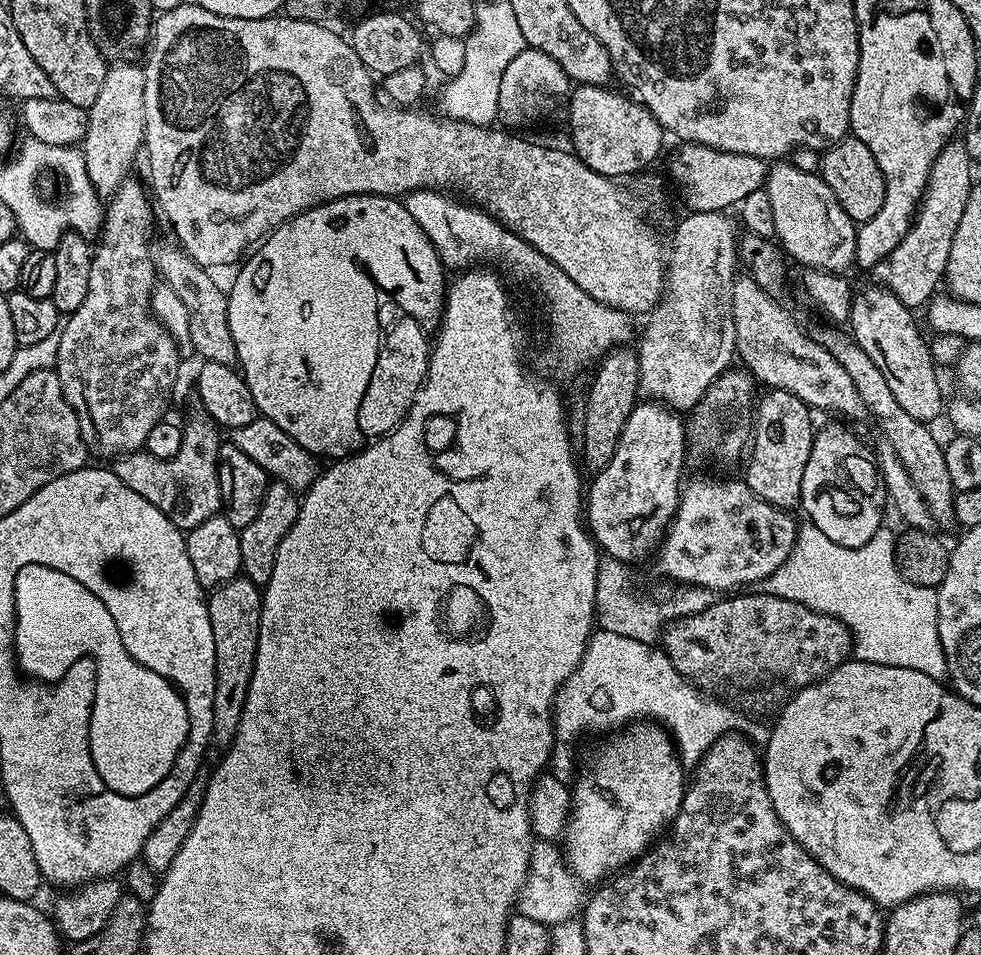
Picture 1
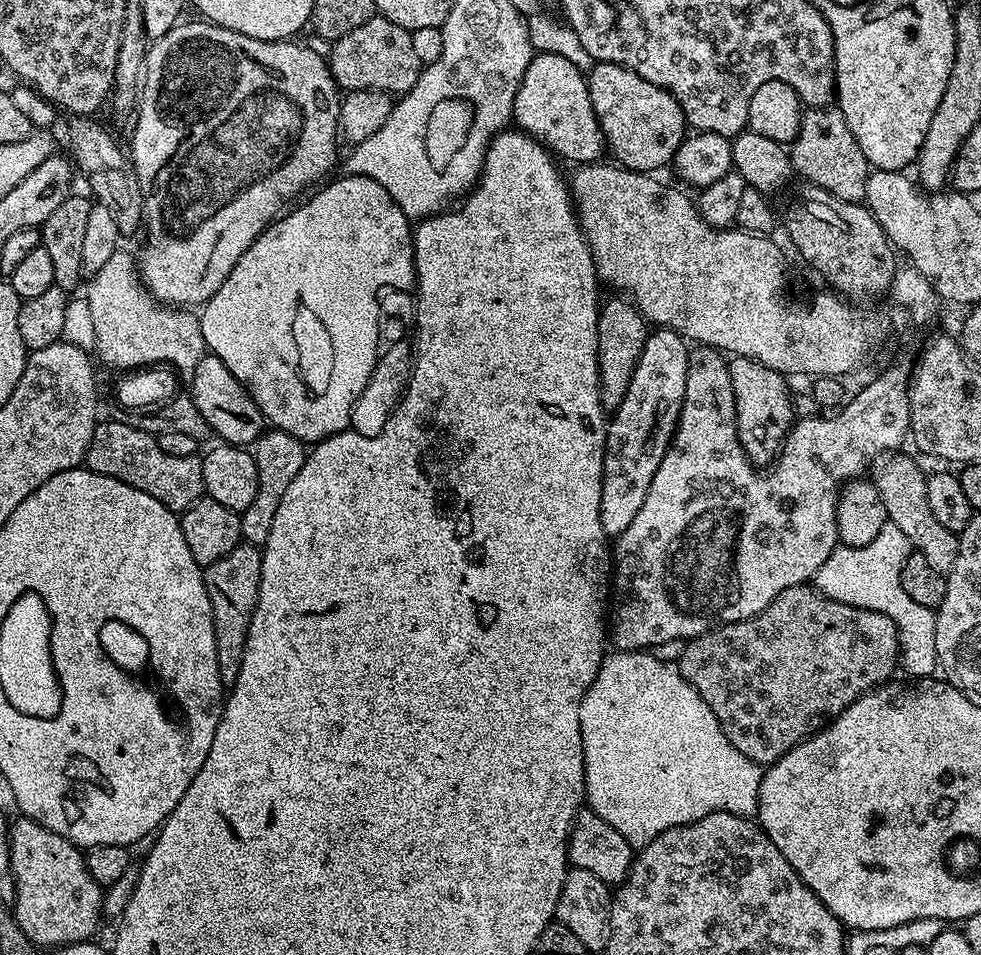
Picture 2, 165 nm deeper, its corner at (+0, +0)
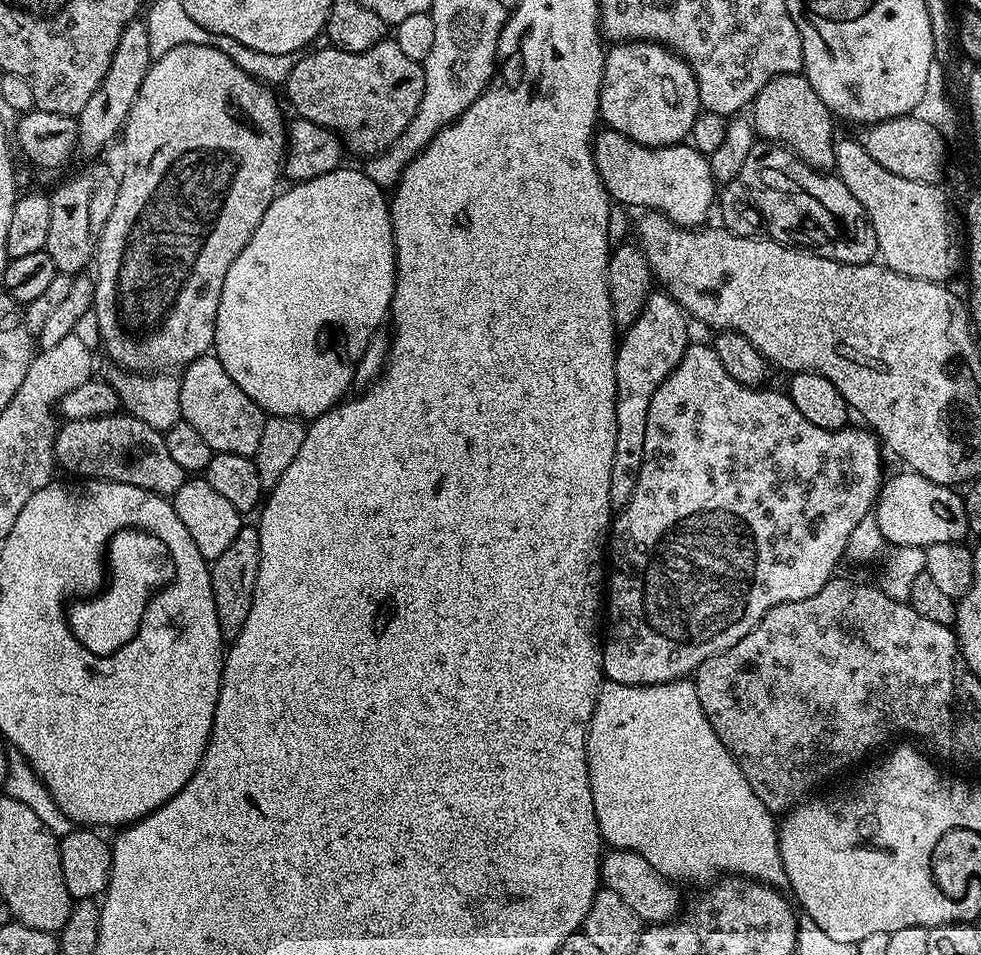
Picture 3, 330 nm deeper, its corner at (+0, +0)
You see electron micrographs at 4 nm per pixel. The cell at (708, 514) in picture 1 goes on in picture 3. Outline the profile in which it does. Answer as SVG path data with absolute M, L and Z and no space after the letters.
M689 343L678 366L654 390L650 410L646 414L646 450L636 476L630 502L615 513L610 525L610 571L606 576L606 620L608 633L602 636L602 666L608 680L630 686L665 684L671 680L691 677L706 658L724 652L738 642L774 606L782 602L798 602L818 594L828 580L837 575L836 567L845 559L844 551L854 526L862 522L876 506L886 471L880 465L882 444L871 431L863 427L845 426L836 431L822 429L799 413L790 396L768 386L740 384L718 362L715 347Z

